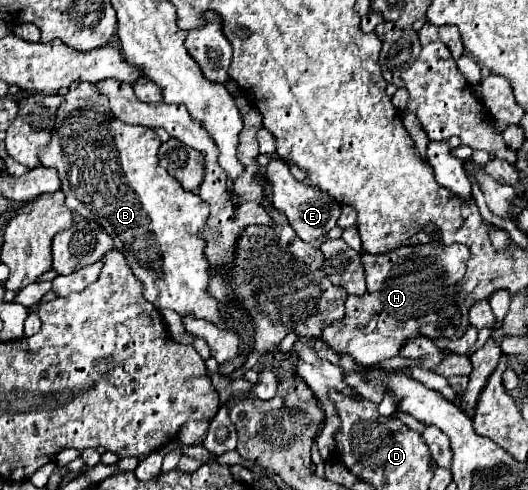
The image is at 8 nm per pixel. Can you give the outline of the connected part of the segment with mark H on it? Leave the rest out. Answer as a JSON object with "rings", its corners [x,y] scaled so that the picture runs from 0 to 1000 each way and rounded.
{"rings":[[[814,496],[814,500],[769,500],[769,504],[754,504],[742,516],[727,516],[727,520],[693,520],[686,516],[686,537],[693,549],[693,578],[697,578],[697,598],[689,598],[686,606],[659,606],[655,610],[655,639],[648,651],[629,655],[629,659],[614,659],[610,663],[610,696],[640,724],[663,724],[674,741],[701,749],[708,741],[720,741],[727,733],[750,729],[761,700],[773,688],[792,684],[792,663],[803,659],[826,659],[830,655],[830,639],[837,639],[837,631],[845,631],[845,622],[856,618],[856,598],[860,586],[875,573],[879,557],[883,557],[883,533],[890,529],[890,508],[883,508],[883,500],[830,500],[830,496]]]}

